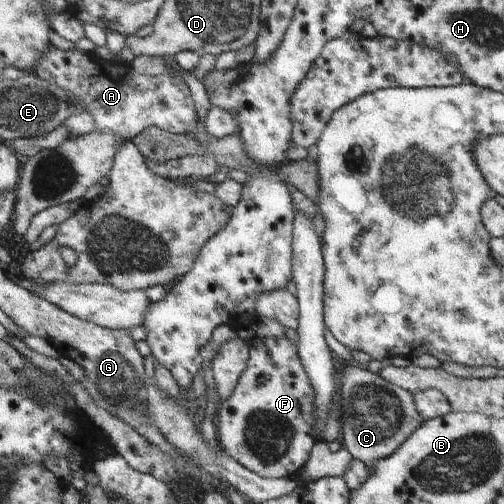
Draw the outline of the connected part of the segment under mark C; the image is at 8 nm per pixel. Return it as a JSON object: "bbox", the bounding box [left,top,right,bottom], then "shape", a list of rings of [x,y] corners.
{"bbox":[335,362,424,465],"shape":[[[347,362],[339,384],[341,386],[335,389],[338,420],[341,423],[338,440],[353,459],[364,465],[391,456],[424,421],[413,404],[413,393],[383,380],[377,373]]]}

